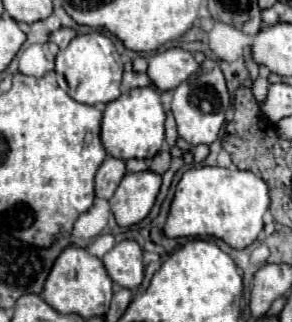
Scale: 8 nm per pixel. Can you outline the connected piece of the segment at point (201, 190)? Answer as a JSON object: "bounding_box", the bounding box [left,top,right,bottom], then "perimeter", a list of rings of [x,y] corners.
{"bounding_box":[167,167,269,249],"perimeter":[[[197,167],[183,173],[167,215],[167,237],[217,237],[235,249],[249,247],[263,231],[263,213],[269,207],[265,181],[249,171],[231,167]]]}

